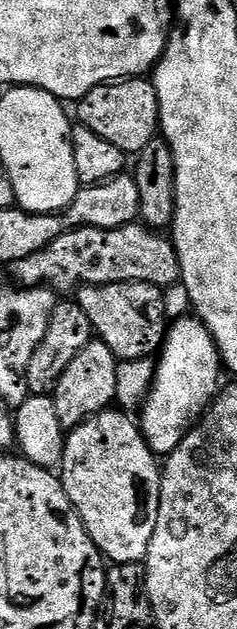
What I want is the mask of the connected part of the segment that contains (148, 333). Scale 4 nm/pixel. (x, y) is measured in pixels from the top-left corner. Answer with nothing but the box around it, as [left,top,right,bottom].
[77,283,169,359]

